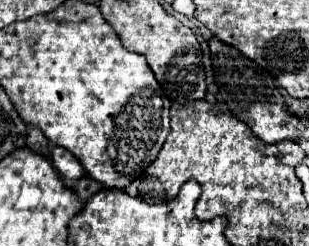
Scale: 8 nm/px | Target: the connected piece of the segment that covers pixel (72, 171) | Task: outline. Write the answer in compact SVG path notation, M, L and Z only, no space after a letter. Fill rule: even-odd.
M56 146L52 150L52 164L56 166L56 170L66 178L66 180L78 180L82 178L86 172L82 170L82 164L74 158L74 154L70 154L66 148Z

